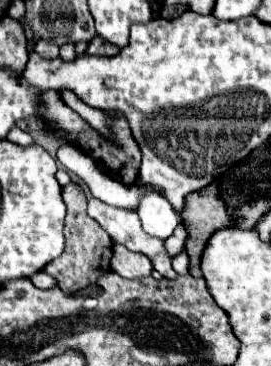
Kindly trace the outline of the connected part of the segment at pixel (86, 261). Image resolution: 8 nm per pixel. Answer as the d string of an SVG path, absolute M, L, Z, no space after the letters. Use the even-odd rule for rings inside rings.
M69 183L63 187L63 201L67 205L67 217L65 217L65 253L57 257L57 261L51 261L45 265L45 273L49 273L57 285L63 291L77 293L97 281L99 275L109 271L111 261L111 237L103 231L103 249L101 249L101 227L87 215L87 199L79 185Z

